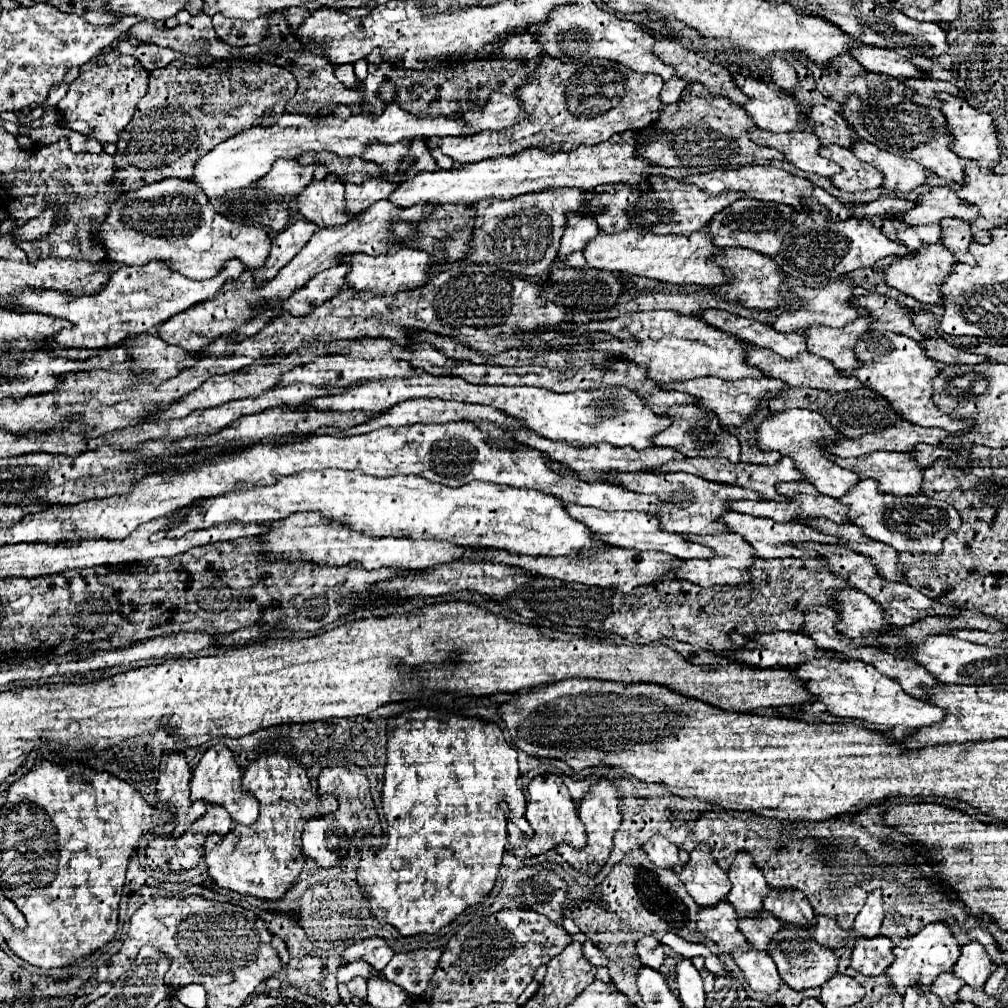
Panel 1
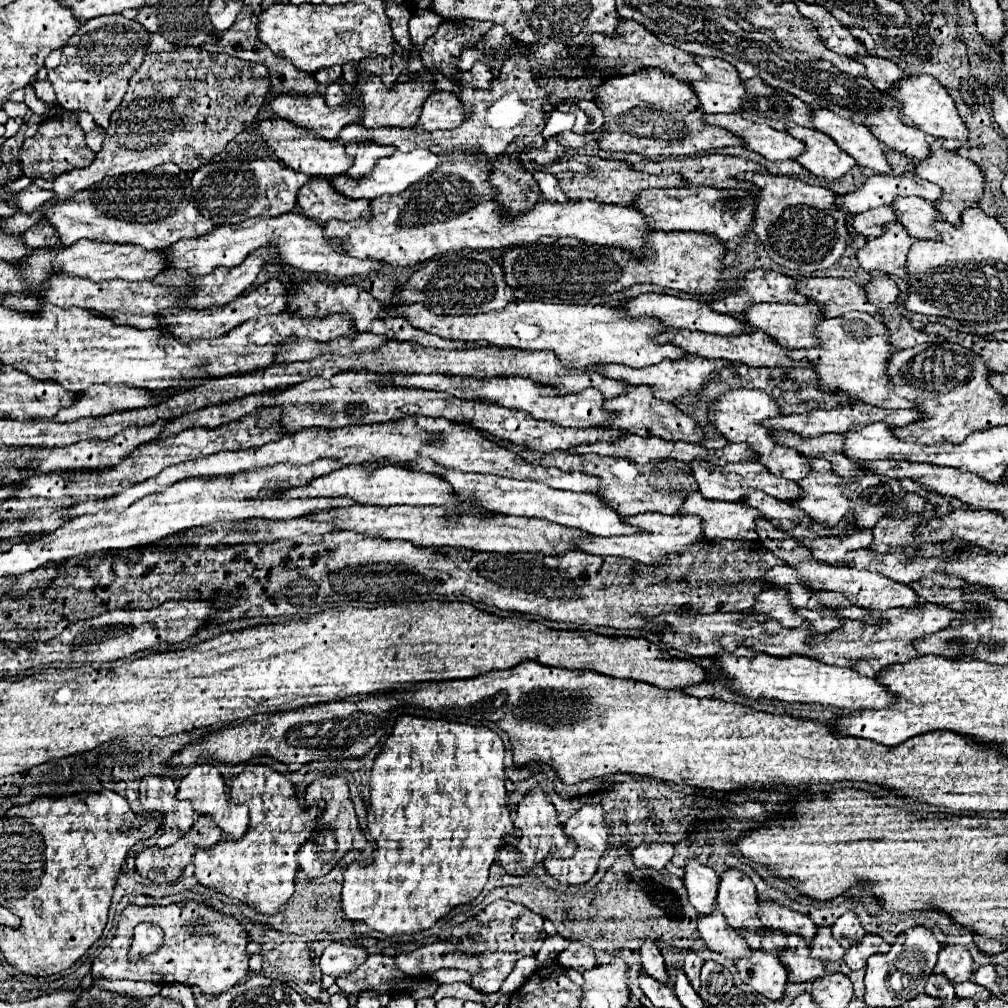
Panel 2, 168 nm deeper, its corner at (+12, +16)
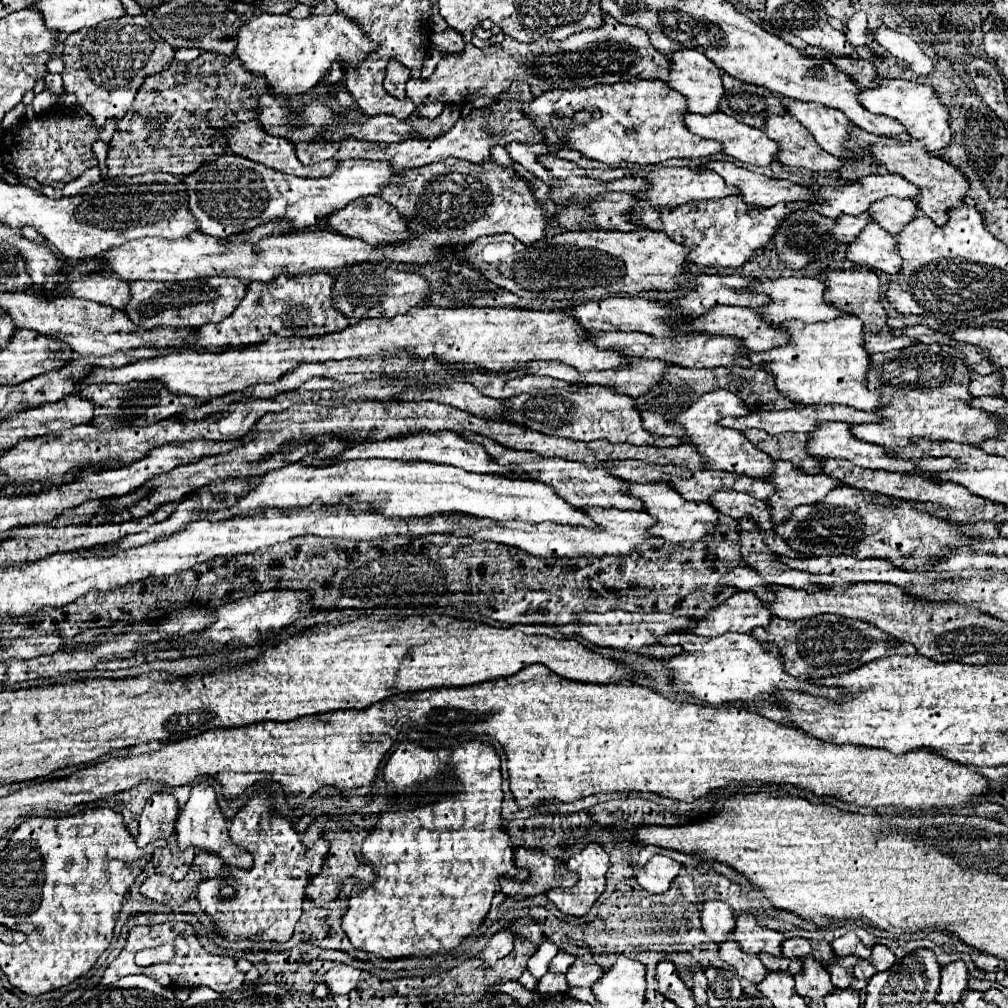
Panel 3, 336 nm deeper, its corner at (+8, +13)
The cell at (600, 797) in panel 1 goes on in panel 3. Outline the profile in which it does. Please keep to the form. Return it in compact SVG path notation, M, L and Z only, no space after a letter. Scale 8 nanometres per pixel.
M588 843L580 853L568 859L568 867L578 875L576 887L570 887L566 891L558 887L546 895L562 913L582 917L606 887L606 871L610 867L608 853L602 845Z

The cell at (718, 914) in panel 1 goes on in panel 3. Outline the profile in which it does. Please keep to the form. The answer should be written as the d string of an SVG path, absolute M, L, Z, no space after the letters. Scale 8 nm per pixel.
M736 941L720 943L720 959L726 961L740 977L748 979L750 983L758 983L766 975L766 967L756 955L746 955Z

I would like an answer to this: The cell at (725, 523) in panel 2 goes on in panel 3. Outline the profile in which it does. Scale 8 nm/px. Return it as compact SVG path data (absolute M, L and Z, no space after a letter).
M634 483L632 487L626 487L626 491L630 491L630 495L634 495L634 497L638 495L638 499L644 501L644 509L658 519L658 523L652 527L652 533L666 539L666 541L670 541L670 543L706 539L708 535L714 533L714 529L718 525L720 511L714 505L686 501L686 499L682 499L682 495L678 495L678 491L674 491L666 485L660 485L660 483L638 485L638 483Z

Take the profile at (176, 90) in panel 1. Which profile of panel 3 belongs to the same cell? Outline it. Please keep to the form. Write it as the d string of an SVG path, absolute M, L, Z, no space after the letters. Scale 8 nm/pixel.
M204 51L190 63L170 63L166 71L142 83L132 109L118 121L106 159L108 177L140 175L146 171L194 173L204 163L226 153L222 143L214 143L214 135L226 123L256 119L254 107L258 107L258 99L268 91L266 77L246 71L238 57Z

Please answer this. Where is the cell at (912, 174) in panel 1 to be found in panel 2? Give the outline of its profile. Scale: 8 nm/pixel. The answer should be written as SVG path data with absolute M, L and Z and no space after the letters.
M826 108L812 110L810 122L814 130L830 136L846 154L850 154L856 164L872 168L874 172L888 174L890 164L886 158L886 146L878 142L866 126L856 124L848 118L836 116Z

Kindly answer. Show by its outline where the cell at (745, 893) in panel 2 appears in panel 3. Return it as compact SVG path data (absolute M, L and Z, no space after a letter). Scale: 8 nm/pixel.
M744 911L744 913L736 915L736 927L730 933L730 939L738 941L740 947L752 955L758 955L760 951L766 951L772 955L782 955L780 943L786 939L786 933L762 927L758 923L758 917L752 911Z

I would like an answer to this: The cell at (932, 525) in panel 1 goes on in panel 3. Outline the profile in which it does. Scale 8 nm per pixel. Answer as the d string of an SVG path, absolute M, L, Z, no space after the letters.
M776 461L774 475L768 481L776 485L776 495L766 501L774 511L774 523L790 519L798 505L814 505L832 489L842 487L842 483L834 483L830 475L808 475L786 461Z

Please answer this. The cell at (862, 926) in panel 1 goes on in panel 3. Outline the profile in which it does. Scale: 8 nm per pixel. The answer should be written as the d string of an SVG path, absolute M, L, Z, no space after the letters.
M848 931L846 935L838 937L834 943L832 943L832 949L838 957L842 955L856 955L856 957L862 957L862 959L868 959L870 957L870 947L862 945L856 931Z

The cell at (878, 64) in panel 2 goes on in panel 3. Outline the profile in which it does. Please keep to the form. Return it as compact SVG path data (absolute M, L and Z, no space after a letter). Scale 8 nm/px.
M826 55L838 69L842 67L842 71L846 71L846 75L850 75L852 79L856 79L858 87L860 89L870 89L876 79L878 79L878 73L876 73L876 67L866 61L866 59L854 59L854 57L834 57L834 55Z

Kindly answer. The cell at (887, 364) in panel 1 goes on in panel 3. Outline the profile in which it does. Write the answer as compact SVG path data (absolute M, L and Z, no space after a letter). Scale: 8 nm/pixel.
M844 315L826 323L782 323L790 343L764 353L750 353L752 363L766 361L766 371L774 375L776 387L794 403L802 405L850 405L860 411L878 411L886 399L866 387L870 353L864 349L864 327L854 315Z

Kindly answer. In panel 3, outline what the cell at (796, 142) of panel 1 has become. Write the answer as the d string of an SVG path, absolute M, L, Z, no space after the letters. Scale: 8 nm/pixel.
M688 113L686 115L686 127L704 137L704 139L716 139L724 145L724 153L738 159L738 161L744 161L744 163L750 163L750 165L760 165L760 167L768 167L770 163L776 161L776 153L778 153L778 143L774 143L764 131L756 129L756 127L750 127L750 125L744 125L744 123L738 123L734 117L728 117L724 113L716 113L716 115L694 115L694 113Z

